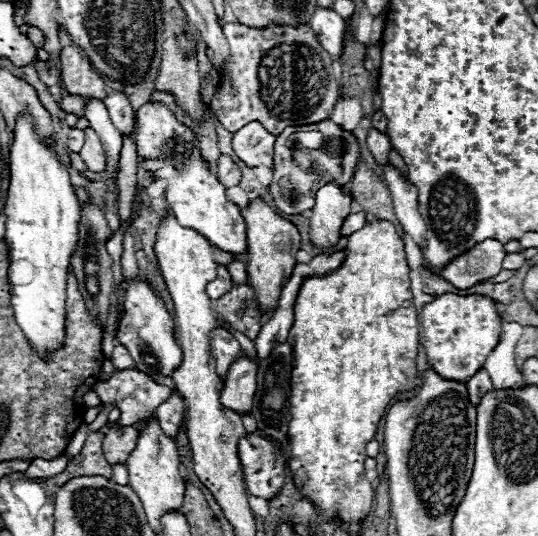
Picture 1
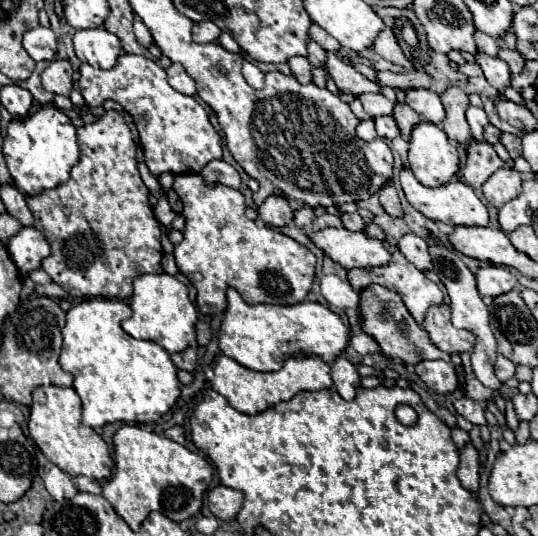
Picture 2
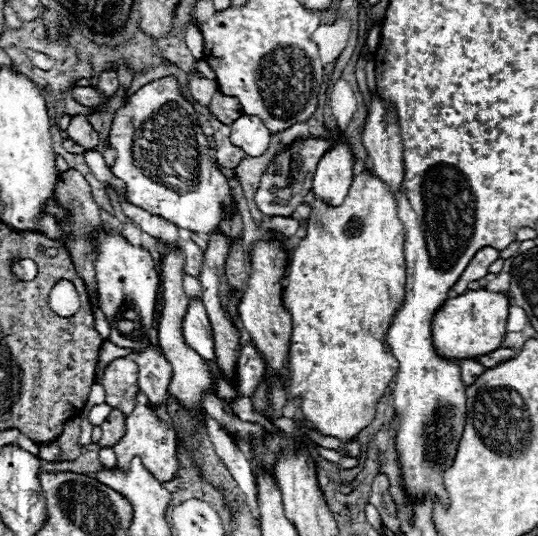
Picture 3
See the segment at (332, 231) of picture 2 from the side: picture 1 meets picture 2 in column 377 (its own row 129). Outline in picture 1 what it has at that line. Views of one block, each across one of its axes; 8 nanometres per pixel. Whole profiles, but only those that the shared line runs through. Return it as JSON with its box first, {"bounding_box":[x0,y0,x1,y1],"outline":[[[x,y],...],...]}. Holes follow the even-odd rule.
{"bounding_box":[232,122,276,168],"outline":[[[248,122],[238,132],[232,134],[232,148],[236,156],[250,168],[270,166],[274,156],[276,136],[270,134],[260,122]]]}

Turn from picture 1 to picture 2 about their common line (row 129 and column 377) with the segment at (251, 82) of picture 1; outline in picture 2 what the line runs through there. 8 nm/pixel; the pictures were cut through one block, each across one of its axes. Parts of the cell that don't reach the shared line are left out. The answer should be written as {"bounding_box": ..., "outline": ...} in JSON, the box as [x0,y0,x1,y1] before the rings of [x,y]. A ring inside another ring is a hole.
{"bounding_box":[346,222,444,324],"outline":[[[372,222],[366,224],[366,236],[384,242],[384,246],[390,250],[392,258],[390,258],[390,262],[388,262],[386,266],[376,266],[376,268],[350,268],[350,270],[346,270],[348,282],[352,284],[352,288],[354,288],[358,294],[364,292],[364,290],[366,290],[368,286],[372,286],[372,284],[380,284],[380,286],[384,286],[384,288],[388,288],[388,290],[400,294],[400,298],[402,298],[402,302],[406,304],[410,316],[416,320],[416,324],[422,324],[422,320],[424,320],[424,316],[426,316],[426,310],[428,310],[432,304],[442,304],[442,298],[444,298],[442,290],[438,288],[438,284],[434,284],[432,280],[428,280],[428,278],[424,276],[424,272],[420,272],[414,264],[410,264],[410,262],[400,254],[398,246],[392,244],[392,242],[386,238],[386,234],[384,234],[376,224],[372,224]]]}

